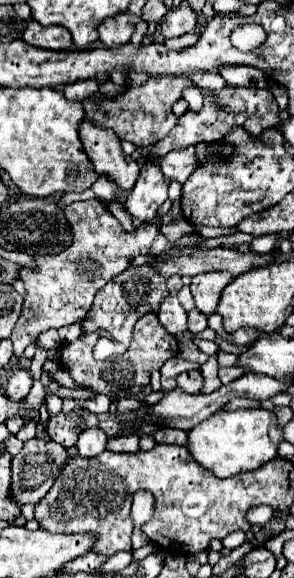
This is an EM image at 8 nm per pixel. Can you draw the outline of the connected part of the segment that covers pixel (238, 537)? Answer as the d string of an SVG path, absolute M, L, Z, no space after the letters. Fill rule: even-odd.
M235 531L230 533L227 537L222 540L224 547L231 550L241 546L246 541L245 533L242 531Z

